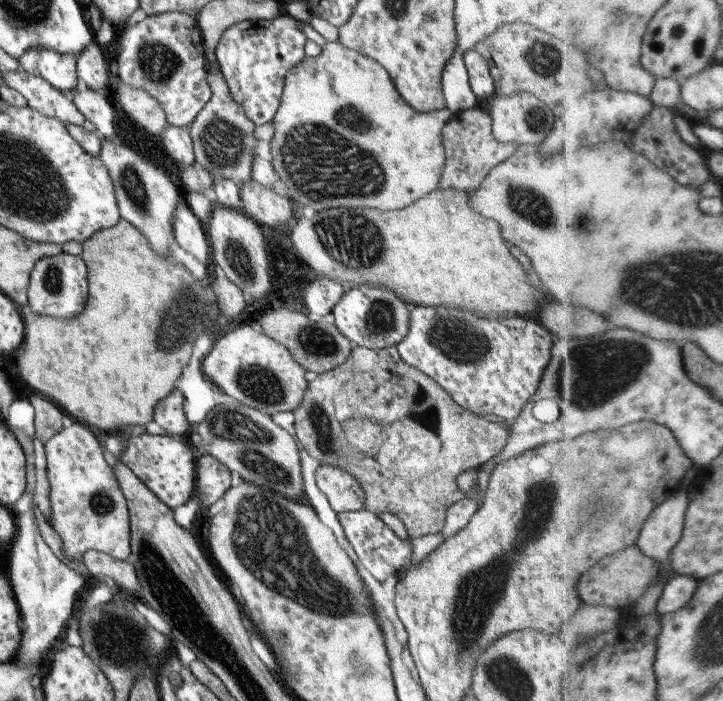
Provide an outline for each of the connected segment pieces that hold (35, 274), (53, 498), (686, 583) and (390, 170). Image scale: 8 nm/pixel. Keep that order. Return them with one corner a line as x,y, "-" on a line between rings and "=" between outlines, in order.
63,252
58,256
41,258
36,262
29,278
27,297
30,310
34,314
62,320
82,312
88,291
86,263
81,256
72,256
=
74,420
68,428
62,428
45,444
47,458
47,477
49,480
49,501
52,518
51,525
62,540
61,550
68,560
82,561
86,551
98,551
109,554
115,559
126,561
131,555
131,528
129,523
129,508
115,472
106,463
100,442
96,436
=
677,573
676,576
672,576
658,601
658,612
665,614
686,608
686,604
695,597
699,583
700,580
694,575
=
339,40
330,42
330,44
327,43
321,50
318,58
305,56
305,59
296,68
290,70
290,74
286,74
280,106
278,106
276,116
272,120
272,128
274,128
274,138
271,141
272,164
276,175
286,184
290,198
296,200
298,204
310,206
314,210
328,210
328,208
394,210
394,208
408,206
414,200
418,200
418,198
422,198
422,196
426,196
436,189
436,186
440,184
442,170
445,166
442,128
453,116
450,110
444,107
434,112
416,112
410,104
406,104
406,101
402,100
402,96
398,94
392,79
381,64
368,58
368,56
362,56
360,52
344,48

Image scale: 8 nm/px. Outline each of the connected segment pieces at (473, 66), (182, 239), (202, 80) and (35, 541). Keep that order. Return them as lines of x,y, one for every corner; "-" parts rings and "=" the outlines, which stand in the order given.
475,49
466,52
464,62
472,92
476,95
478,102
485,105
495,95
489,66
=
182,190
179,197
180,202
176,206
176,216
174,216
174,236
176,236
175,240
178,240
176,246
179,246
179,244
182,248
186,246
184,250
194,254
200,262
206,262
206,268
210,272
212,267
210,268
207,264
209,248
206,236
202,231
202,224
186,203
=
184,12
148,16
130,28
126,25
118,46
117,81
132,88
144,88
160,104
170,126
189,130
212,96
206,82
205,50
196,18
=
31,508
19,514
17,523
8,578
22,612
23,634
13,661
22,668
39,669
49,649
65,633
74,612
74,600
78,598
86,580
82,574
62,563
46,545

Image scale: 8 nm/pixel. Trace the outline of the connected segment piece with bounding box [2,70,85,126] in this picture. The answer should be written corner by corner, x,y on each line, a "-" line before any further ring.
18,70
2,71
2,82
20,92
32,110
56,118
62,124
84,124
84,115
78,110
71,96
62,94
41,76
32,76

